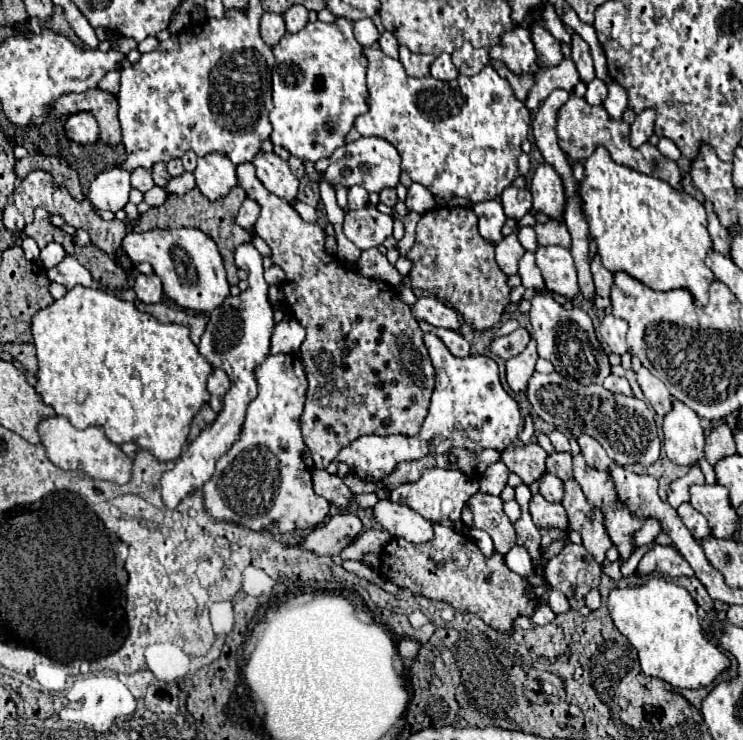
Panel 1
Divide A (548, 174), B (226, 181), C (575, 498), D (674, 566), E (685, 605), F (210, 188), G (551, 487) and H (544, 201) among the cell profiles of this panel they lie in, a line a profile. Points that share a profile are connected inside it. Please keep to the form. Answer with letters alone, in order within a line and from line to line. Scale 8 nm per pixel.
A H
B F
C
D
E
G

